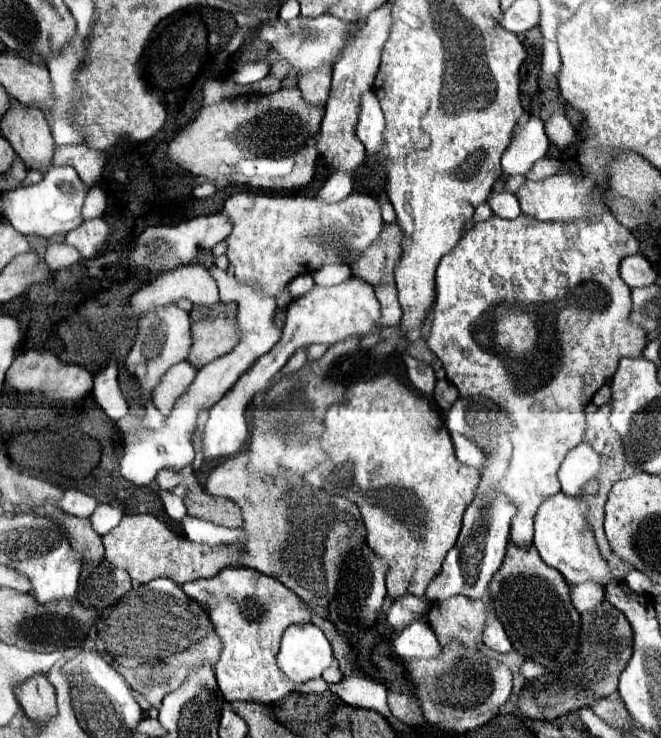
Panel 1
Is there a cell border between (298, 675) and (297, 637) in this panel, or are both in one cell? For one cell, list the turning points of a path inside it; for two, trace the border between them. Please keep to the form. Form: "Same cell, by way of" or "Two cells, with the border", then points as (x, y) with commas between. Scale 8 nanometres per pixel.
Same cell, by way of (300, 656)

